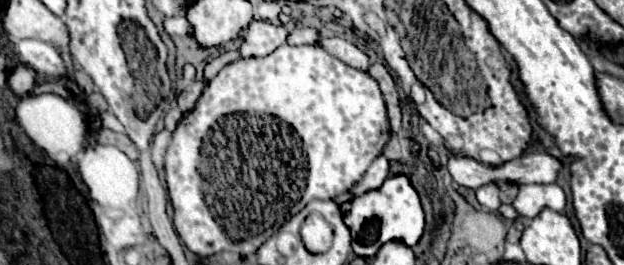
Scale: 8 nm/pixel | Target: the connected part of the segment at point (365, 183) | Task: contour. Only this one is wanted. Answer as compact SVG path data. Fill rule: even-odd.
M379 155L379 157L369 165L369 169L367 169L365 175L361 177L361 181L351 187L351 193L353 193L353 195L363 195L365 191L377 189L377 187L381 187L381 183L383 183L387 177L389 177L389 161L387 161L383 155Z

